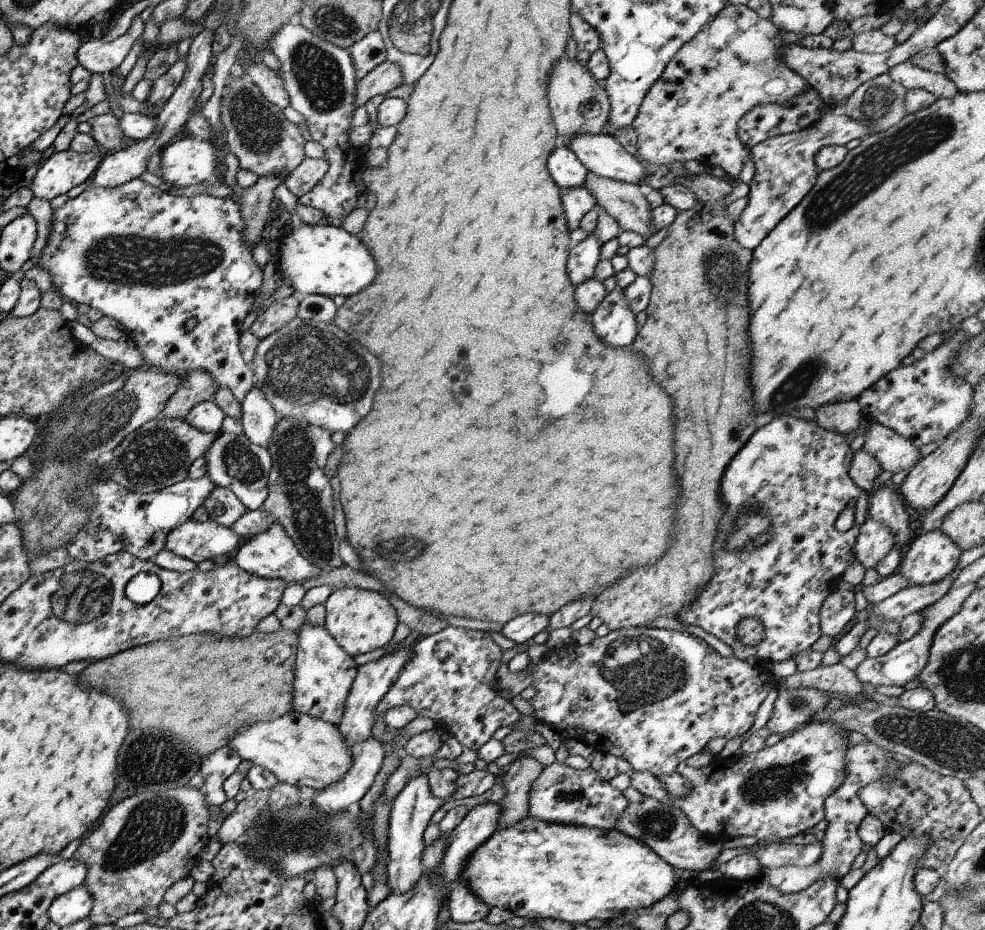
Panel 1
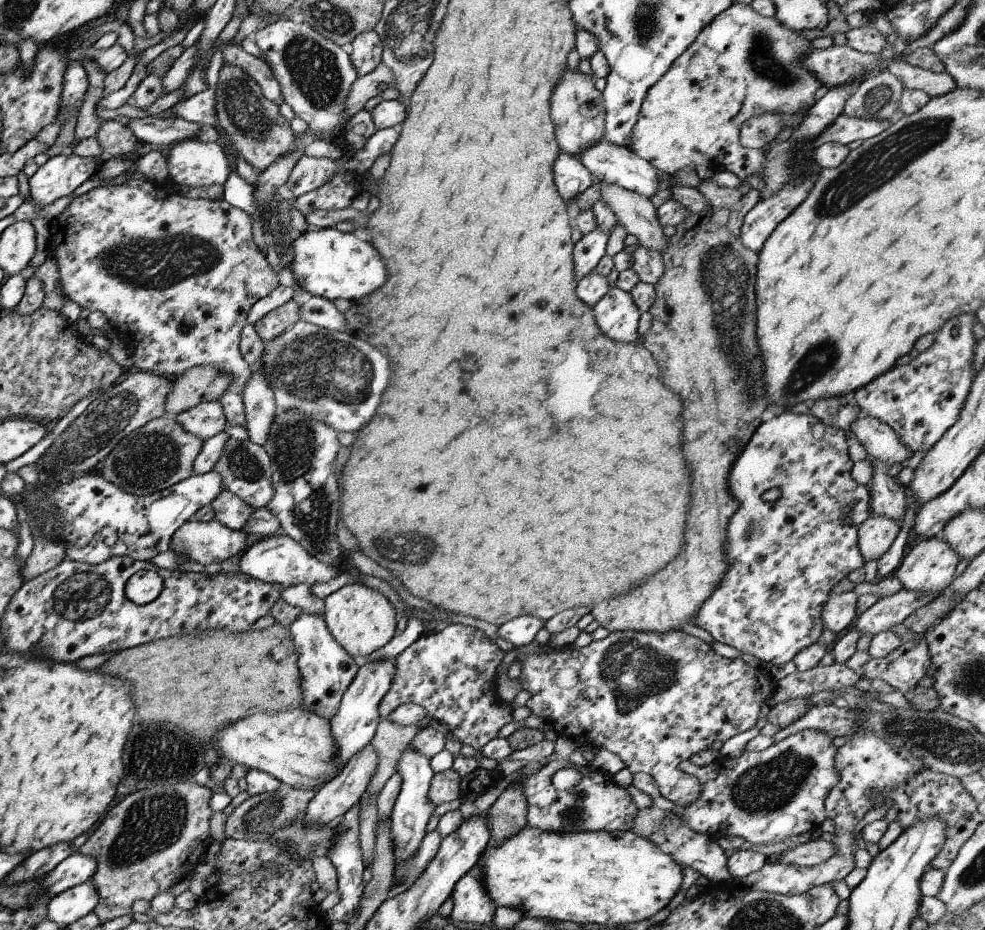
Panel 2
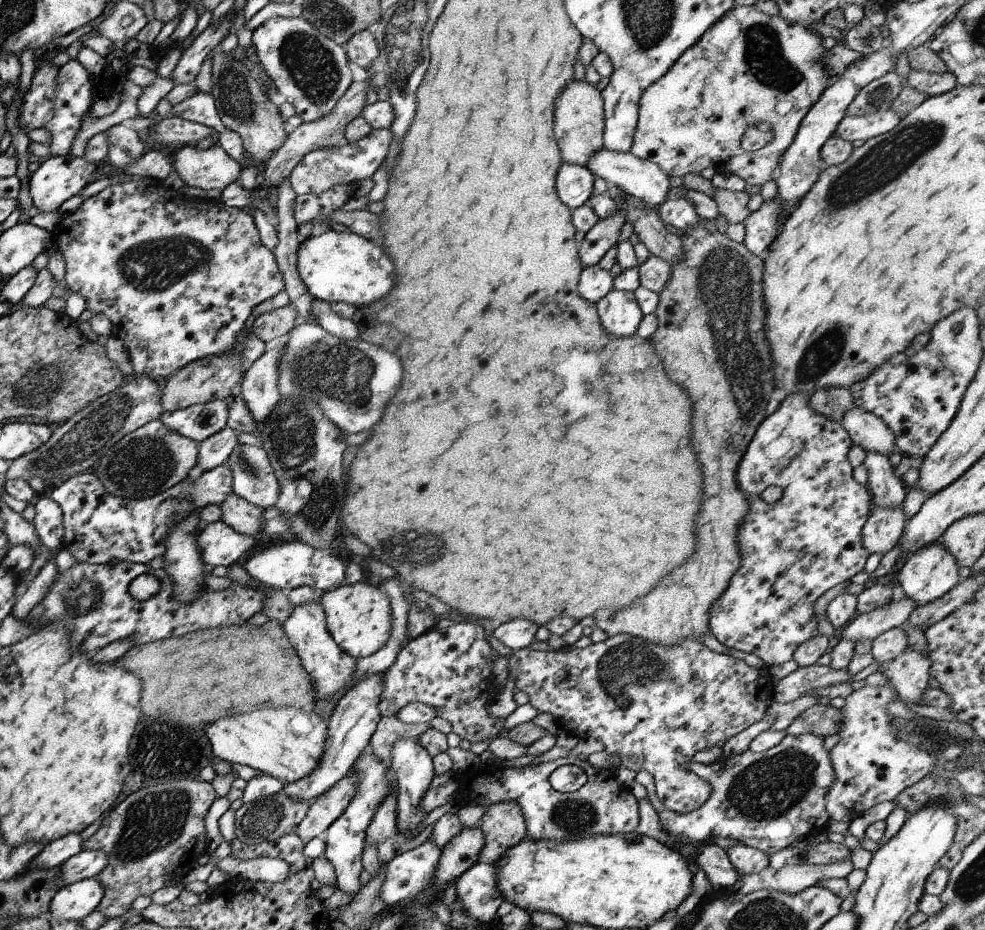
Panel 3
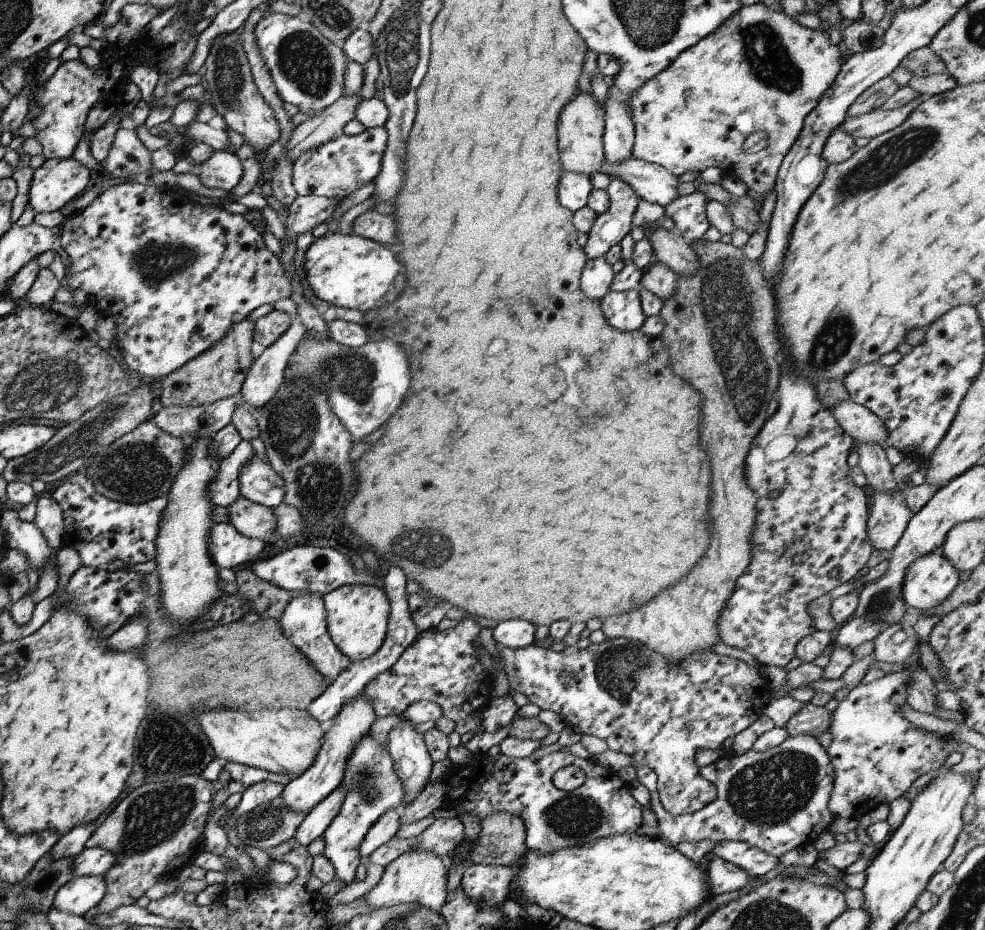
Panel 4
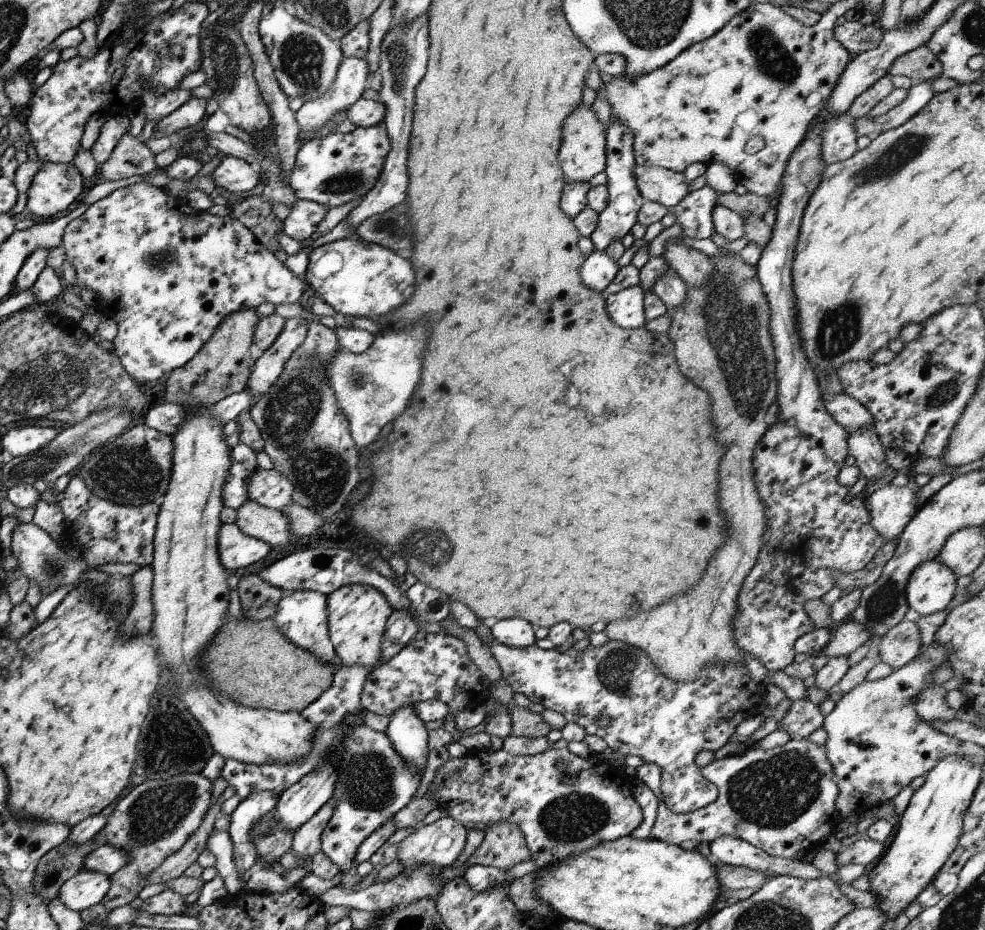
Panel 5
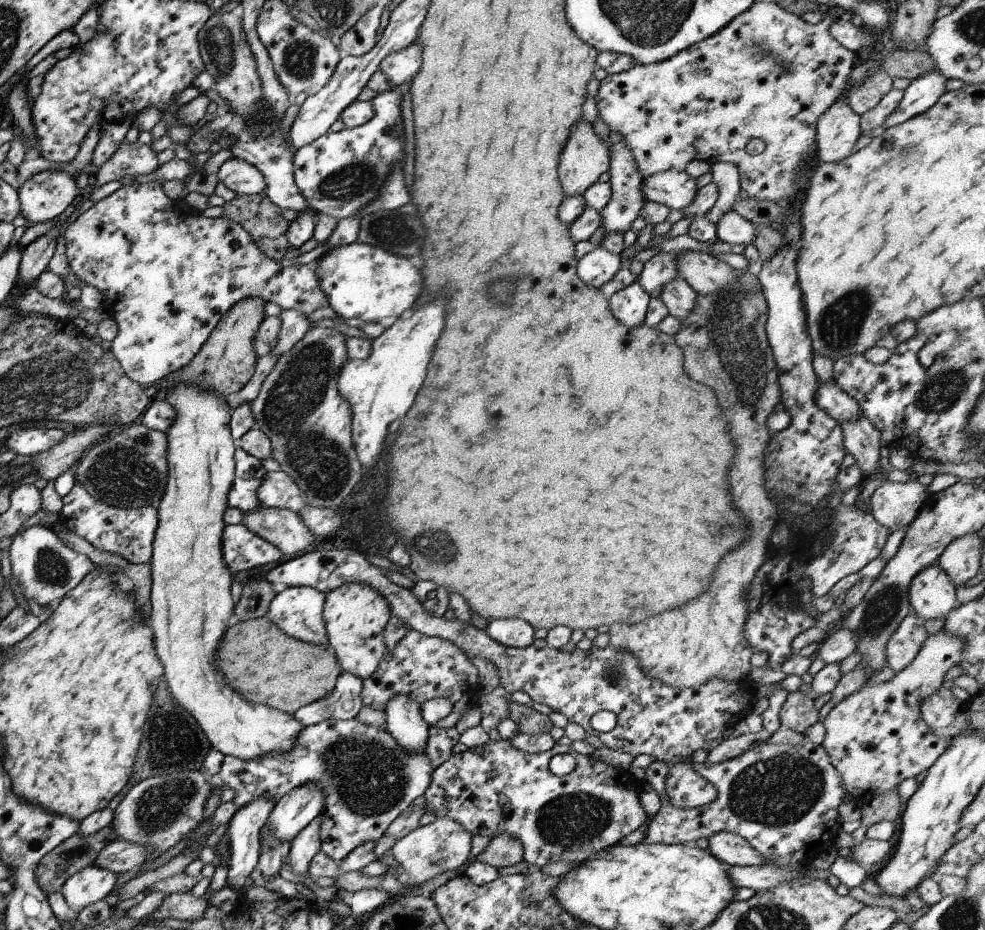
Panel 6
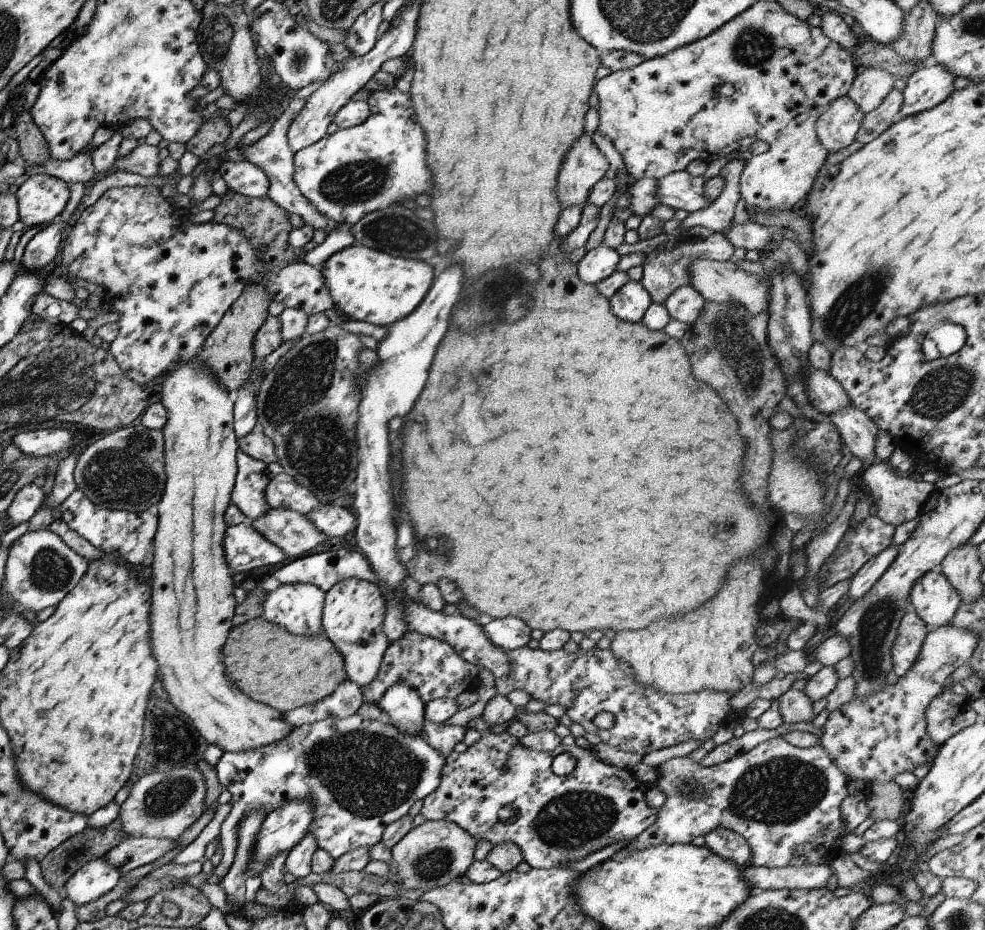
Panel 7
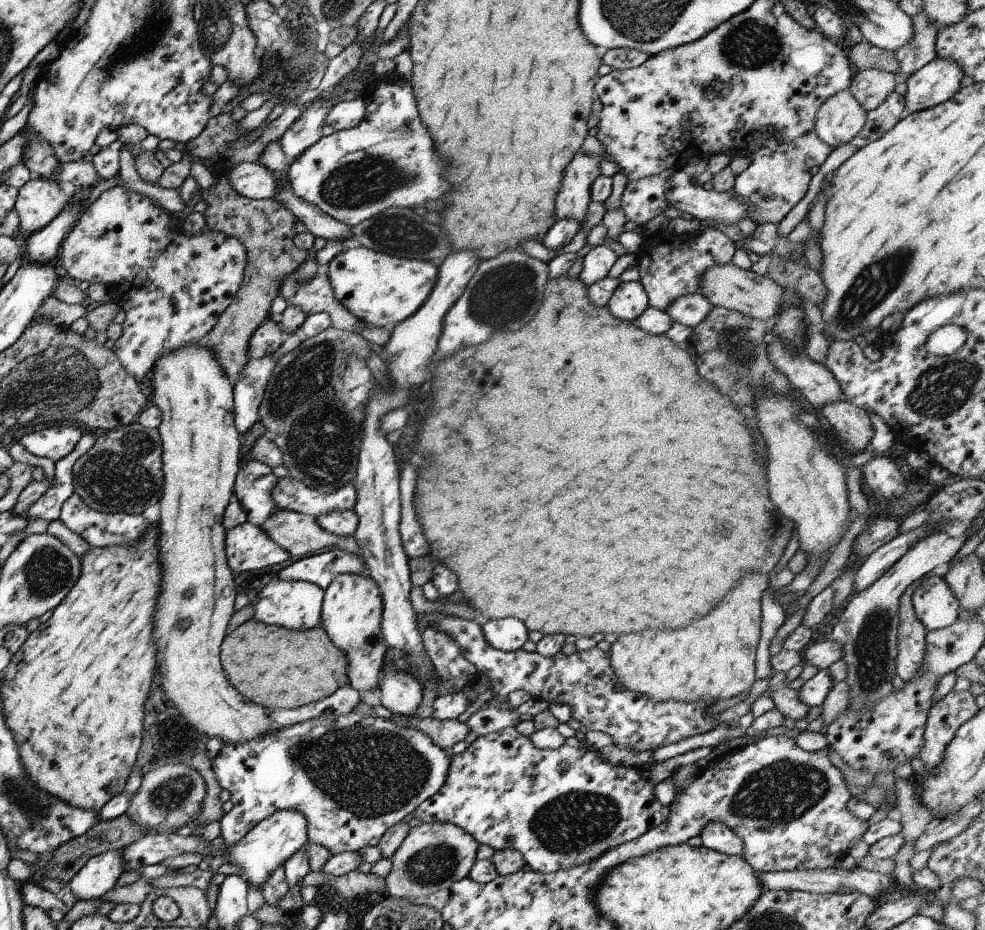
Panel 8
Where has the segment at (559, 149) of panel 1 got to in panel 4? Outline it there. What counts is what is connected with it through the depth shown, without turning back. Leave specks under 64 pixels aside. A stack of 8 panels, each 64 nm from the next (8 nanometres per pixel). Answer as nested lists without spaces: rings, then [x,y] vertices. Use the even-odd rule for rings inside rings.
[[[563,170],[557,183],[559,204],[571,212],[585,205],[592,189],[589,177],[583,173]]]

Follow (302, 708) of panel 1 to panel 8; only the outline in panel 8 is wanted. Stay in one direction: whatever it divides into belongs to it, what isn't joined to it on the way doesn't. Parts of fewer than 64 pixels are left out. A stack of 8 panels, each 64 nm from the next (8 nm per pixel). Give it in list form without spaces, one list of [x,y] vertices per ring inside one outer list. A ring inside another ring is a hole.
[[[278,581],[273,585],[264,586],[251,600],[254,616],[251,619],[268,624],[291,629],[306,631],[320,624],[320,612],[324,590],[316,584],[307,581]]]

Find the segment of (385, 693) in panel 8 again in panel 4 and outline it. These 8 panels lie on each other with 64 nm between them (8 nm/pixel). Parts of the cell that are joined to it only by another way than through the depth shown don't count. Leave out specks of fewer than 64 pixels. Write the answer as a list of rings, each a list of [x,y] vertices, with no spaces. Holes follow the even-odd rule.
[[[400,716],[399,724],[387,732],[387,752],[393,760],[393,770],[403,784],[403,804],[409,804],[427,785],[432,762],[423,734],[416,733],[415,724]]]

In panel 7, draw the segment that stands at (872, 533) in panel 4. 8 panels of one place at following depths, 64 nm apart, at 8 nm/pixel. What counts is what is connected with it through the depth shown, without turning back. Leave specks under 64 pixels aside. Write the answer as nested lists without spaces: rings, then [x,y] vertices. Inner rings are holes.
[[[875,460],[872,464],[864,466],[858,475],[863,479],[873,500],[875,500],[877,509],[875,517],[883,520],[885,524],[891,524],[895,527],[917,518],[924,500],[927,500],[929,494],[936,489],[935,484],[923,482],[918,476],[909,475],[906,478],[899,476],[887,460],[882,462]]]

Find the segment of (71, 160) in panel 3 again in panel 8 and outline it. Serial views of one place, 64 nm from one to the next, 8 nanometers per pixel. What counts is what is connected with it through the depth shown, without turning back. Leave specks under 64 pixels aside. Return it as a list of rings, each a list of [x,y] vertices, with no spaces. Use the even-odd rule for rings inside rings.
[[[32,177],[18,188],[12,206],[17,214],[18,229],[25,235],[35,234],[63,210],[67,200],[57,182]]]

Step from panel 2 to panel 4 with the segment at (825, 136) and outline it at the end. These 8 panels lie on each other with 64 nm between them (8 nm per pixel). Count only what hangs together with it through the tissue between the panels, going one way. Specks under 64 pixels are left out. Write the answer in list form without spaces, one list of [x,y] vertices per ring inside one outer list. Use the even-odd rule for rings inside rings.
[[[918,95],[917,99],[895,110],[877,109],[856,117],[846,116],[840,124],[841,130],[844,130],[853,140],[879,136],[899,126],[923,98],[927,96]]]

